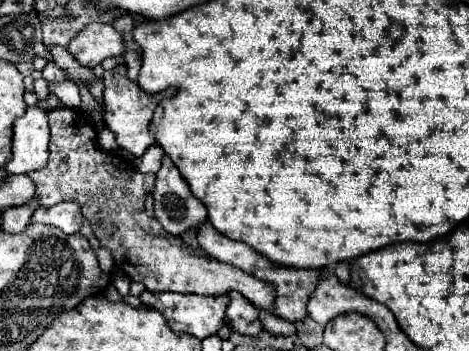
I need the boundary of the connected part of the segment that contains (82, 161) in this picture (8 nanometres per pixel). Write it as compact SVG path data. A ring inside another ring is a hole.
M72 108L48 110L48 122L52 130L48 162L44 168L28 172L36 184L36 198L46 208L64 200L80 204L84 218L92 222L100 244L114 254L114 264L130 280L142 282L150 292L222 296L236 290L256 308L262 308L270 314L274 312L274 284L268 284L236 266L212 260L204 252L202 256L186 252L182 238L168 236L162 224L154 216L146 214L144 200L154 188L154 174L142 174L122 157L98 150L96 130L80 120ZM96 220L102 224L96 224Z

